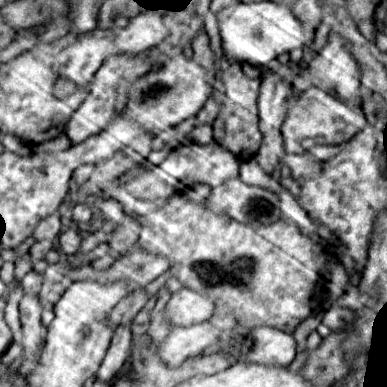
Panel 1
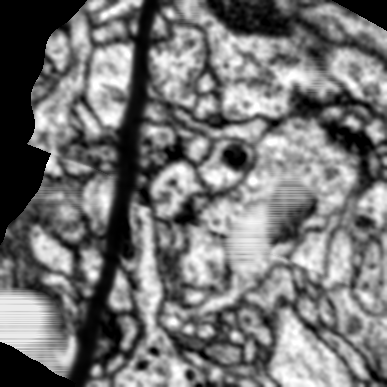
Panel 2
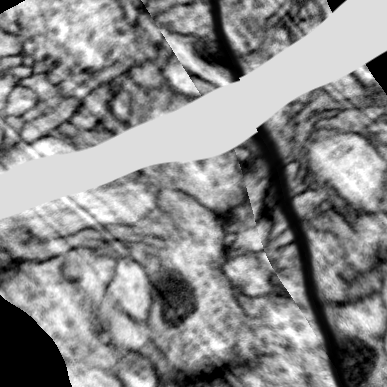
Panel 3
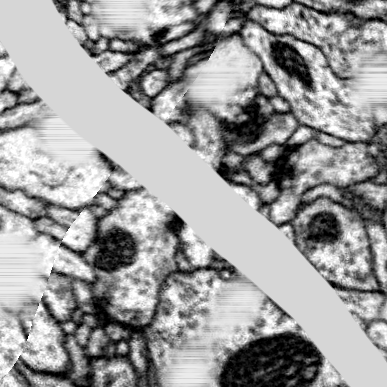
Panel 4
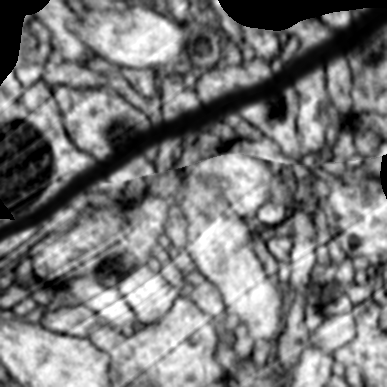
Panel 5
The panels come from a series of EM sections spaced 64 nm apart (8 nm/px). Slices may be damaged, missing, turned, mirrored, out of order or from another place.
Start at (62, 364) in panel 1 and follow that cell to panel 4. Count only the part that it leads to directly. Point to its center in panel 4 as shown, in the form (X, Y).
(17, 160)

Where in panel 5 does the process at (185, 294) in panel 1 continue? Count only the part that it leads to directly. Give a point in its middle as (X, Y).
(150, 300)

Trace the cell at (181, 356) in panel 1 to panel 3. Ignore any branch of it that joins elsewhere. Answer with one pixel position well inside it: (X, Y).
(122, 331)

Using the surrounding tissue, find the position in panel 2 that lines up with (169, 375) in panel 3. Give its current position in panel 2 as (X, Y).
(359, 173)

